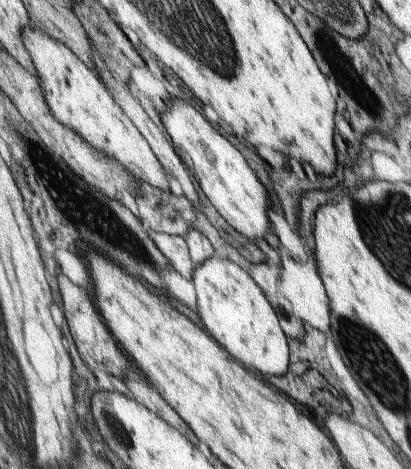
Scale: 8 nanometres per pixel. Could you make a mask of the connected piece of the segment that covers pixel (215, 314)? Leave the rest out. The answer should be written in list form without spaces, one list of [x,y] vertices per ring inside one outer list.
[[[215,256],[194,268],[192,282],[197,296],[197,314],[204,328],[218,343],[252,372],[284,376],[290,349],[275,310],[263,290],[234,262]]]

